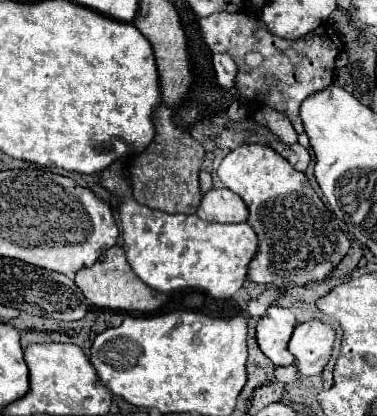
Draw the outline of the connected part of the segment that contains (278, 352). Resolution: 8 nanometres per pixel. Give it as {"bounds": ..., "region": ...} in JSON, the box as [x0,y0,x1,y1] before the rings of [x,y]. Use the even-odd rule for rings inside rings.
{"bounds":[257,306,297,366],"region":[[[269,306],[265,316],[259,320],[257,344],[275,366],[289,366],[293,362],[293,356],[287,350],[287,342],[295,326],[297,320],[293,312],[283,306]]]}

